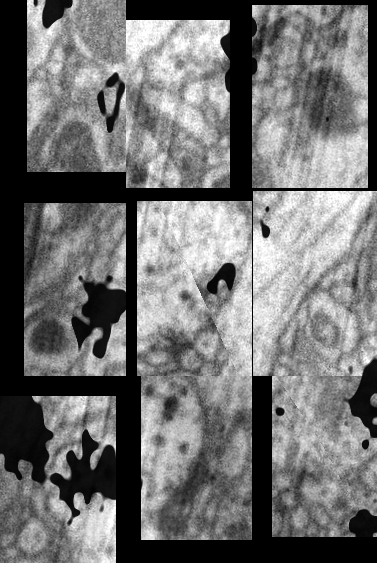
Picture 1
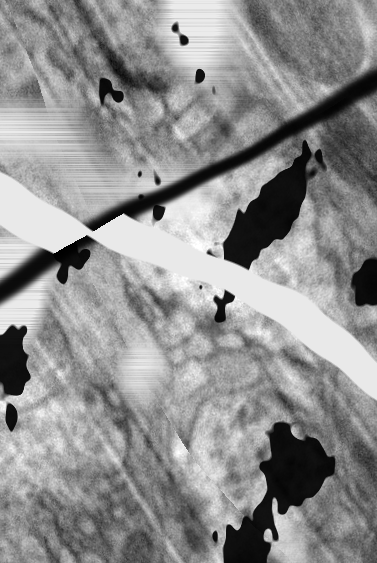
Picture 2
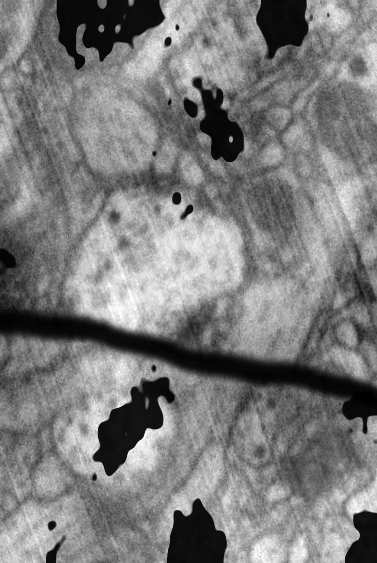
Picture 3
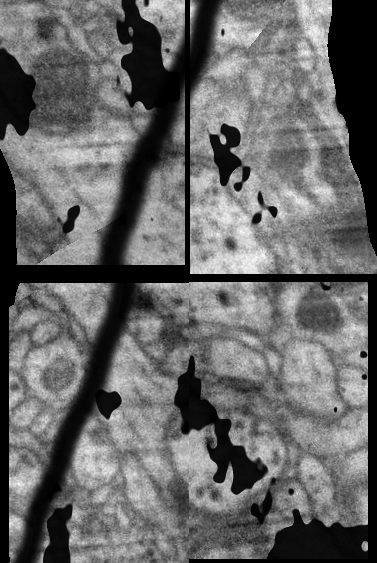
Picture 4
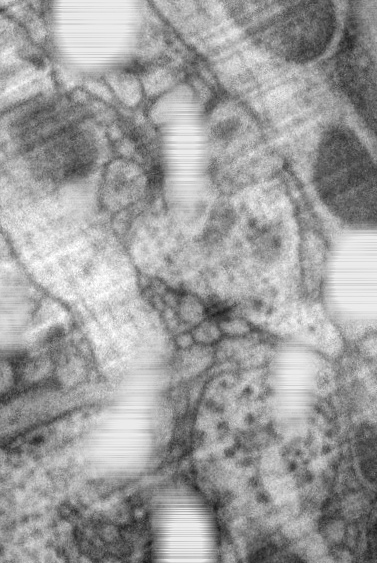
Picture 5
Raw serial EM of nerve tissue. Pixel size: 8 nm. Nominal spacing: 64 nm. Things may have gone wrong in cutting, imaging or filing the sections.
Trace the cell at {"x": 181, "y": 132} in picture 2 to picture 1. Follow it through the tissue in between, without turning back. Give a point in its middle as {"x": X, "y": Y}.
{"x": 172, "y": 105}

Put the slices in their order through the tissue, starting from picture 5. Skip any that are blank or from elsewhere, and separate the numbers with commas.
5, 2, 1, 4, 3

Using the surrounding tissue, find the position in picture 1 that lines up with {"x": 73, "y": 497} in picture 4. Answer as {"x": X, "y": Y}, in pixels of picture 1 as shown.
{"x": 298, "y": 481}

